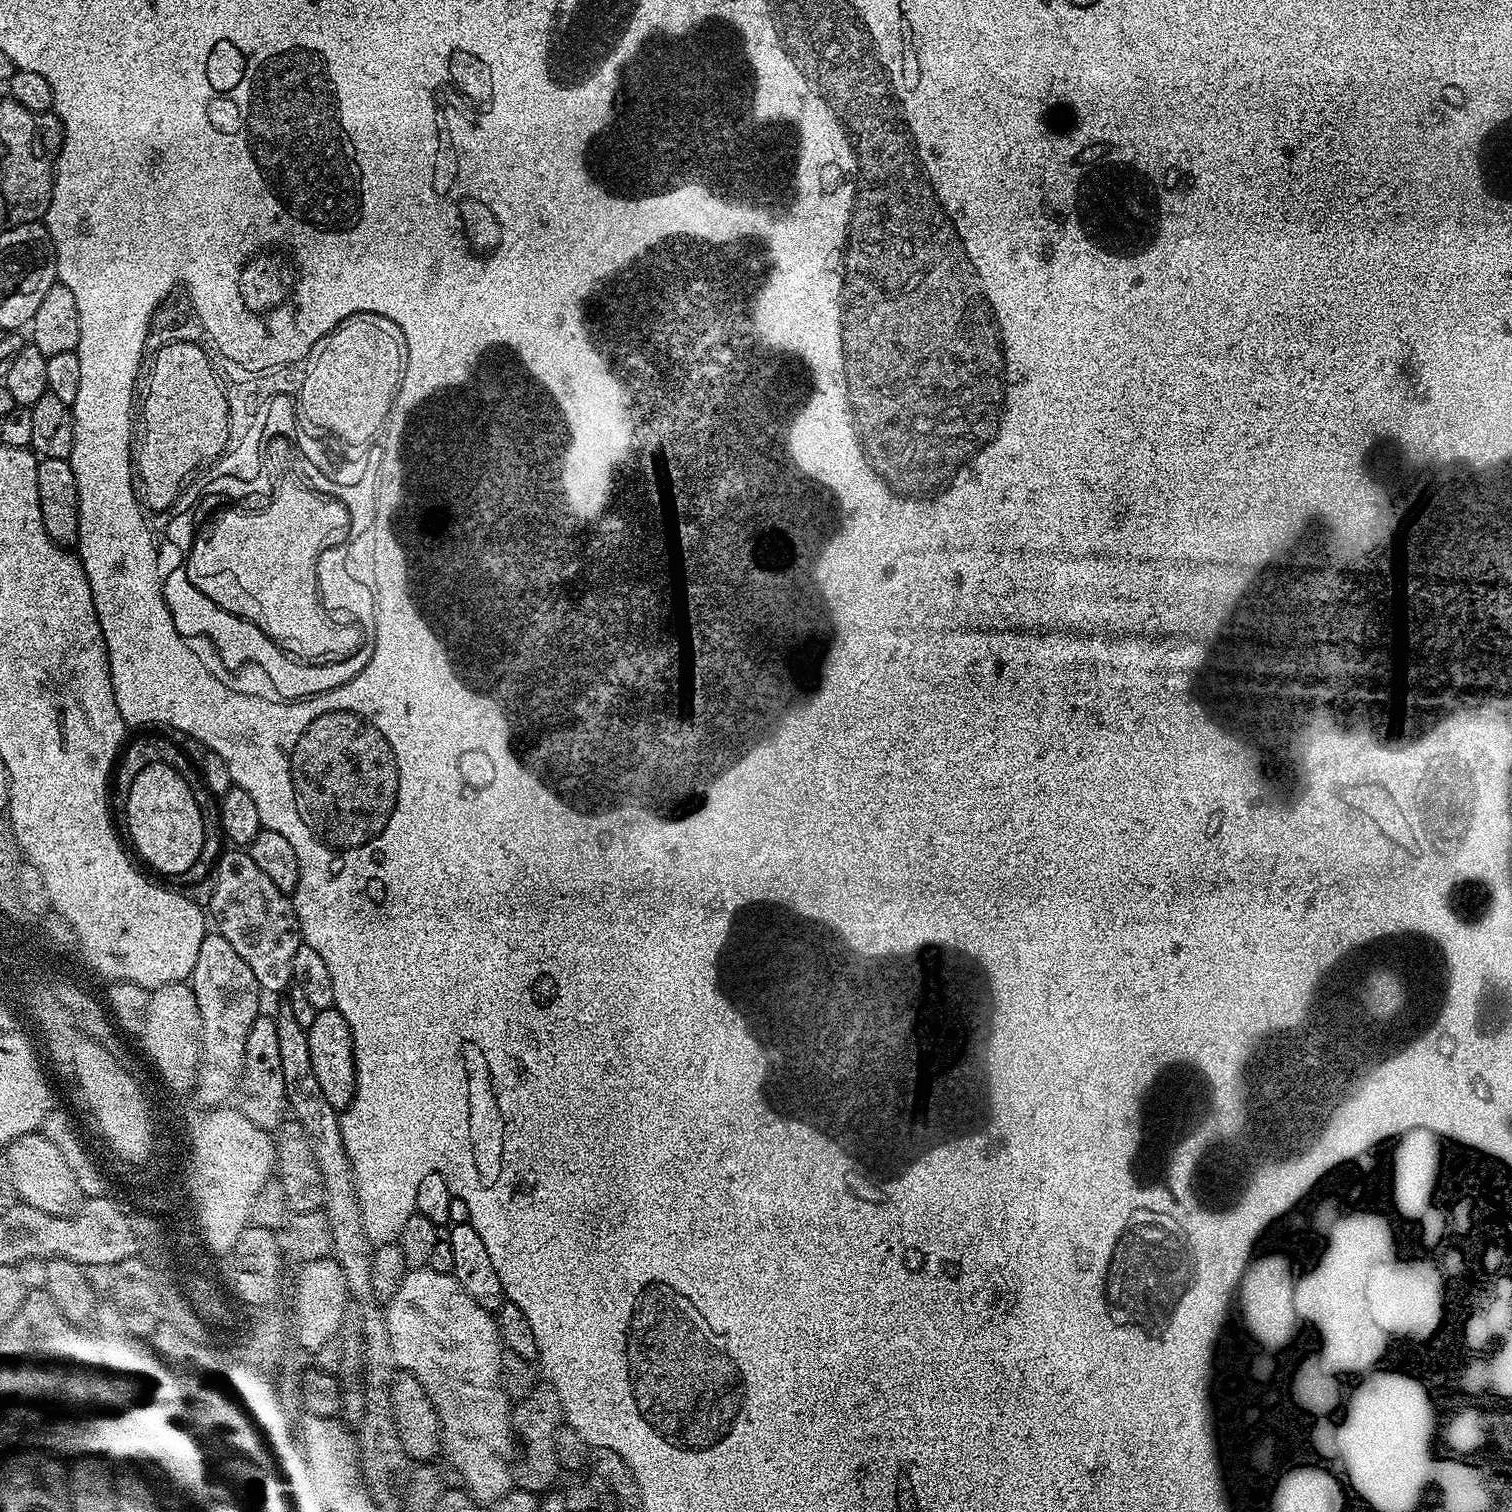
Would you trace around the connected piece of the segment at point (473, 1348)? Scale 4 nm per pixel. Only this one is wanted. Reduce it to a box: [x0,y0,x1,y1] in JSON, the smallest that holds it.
[384,1266,514,1502]

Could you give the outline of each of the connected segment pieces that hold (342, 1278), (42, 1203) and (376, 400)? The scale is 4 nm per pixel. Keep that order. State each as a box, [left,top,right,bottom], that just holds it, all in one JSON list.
[[292,1255,350,1350],[6,1131,82,1217],[298,312,406,438]]

